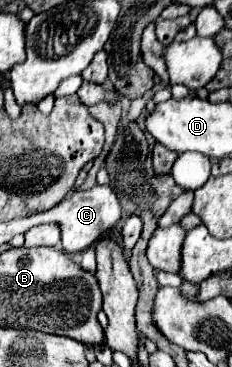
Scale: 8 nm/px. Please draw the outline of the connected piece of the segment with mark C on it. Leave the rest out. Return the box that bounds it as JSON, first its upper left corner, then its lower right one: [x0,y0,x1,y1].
[27,184,121,254]

